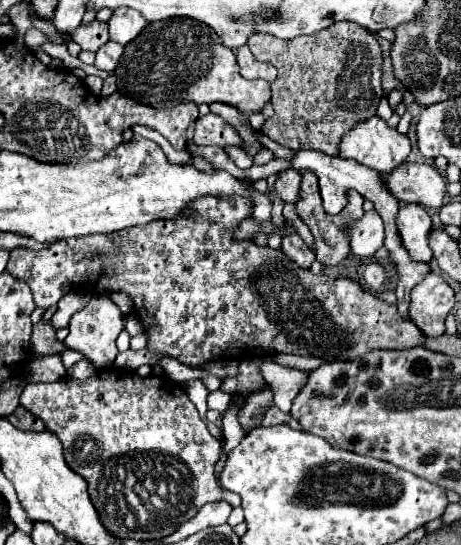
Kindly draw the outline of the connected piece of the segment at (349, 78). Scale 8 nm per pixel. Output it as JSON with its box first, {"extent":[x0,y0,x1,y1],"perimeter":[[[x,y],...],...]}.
{"extent":[247,22,383,156],"perimeter":[[[335,22],[325,30],[317,30],[317,34],[281,40],[273,38],[271,34],[253,32],[247,42],[253,56],[261,62],[269,62],[277,68],[277,78],[271,82],[271,102],[275,114],[265,120],[261,132],[275,140],[281,146],[291,150],[319,150],[329,156],[337,156],[337,142],[341,134],[349,130],[349,126],[375,116],[377,104],[383,98],[381,88],[381,48],[373,34],[361,30],[355,22]]]}

